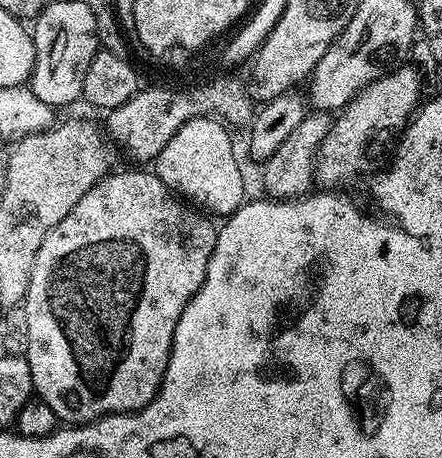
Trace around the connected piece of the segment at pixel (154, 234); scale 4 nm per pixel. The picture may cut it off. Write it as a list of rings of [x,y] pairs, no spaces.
[[[111,172],[98,181],[96,187],[92,187],[88,195],[84,195],[84,199],[80,199],[80,203],[76,203],[76,207],[72,207],[72,211],[68,211],[68,215],[64,215],[64,219],[56,223],[56,227],[52,227],[52,231],[48,231],[44,243],[40,243],[40,251],[36,251],[36,263],[32,267],[32,279],[28,283],[24,302],[28,315],[28,351],[24,356],[28,367],[32,367],[35,394],[41,401],[48,403],[52,411],[56,411],[59,422],[70,425],[86,425],[89,421],[99,421],[101,417],[113,413],[134,413],[152,403],[152,399],[158,394],[158,388],[162,386],[164,371],[168,367],[176,323],[186,304],[197,295],[199,287],[204,283],[204,275],[208,271],[208,263],[212,259],[212,251],[218,238],[218,229],[210,222],[213,220],[197,208],[179,200],[158,178],[157,172],[118,172]]]

